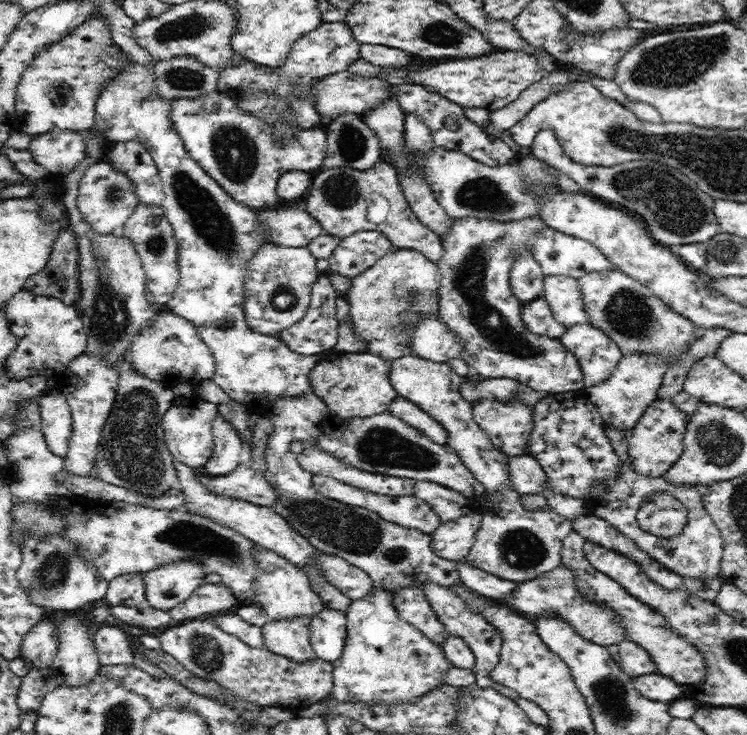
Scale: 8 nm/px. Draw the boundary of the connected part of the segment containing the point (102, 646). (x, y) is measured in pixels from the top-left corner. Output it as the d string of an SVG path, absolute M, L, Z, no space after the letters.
M106 622L96 631L93 641L103 667L133 662L135 649L132 647L136 646L130 645L129 635L124 629Z

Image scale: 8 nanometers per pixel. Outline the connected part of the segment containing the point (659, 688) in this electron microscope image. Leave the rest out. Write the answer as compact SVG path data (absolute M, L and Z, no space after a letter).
M660 672L641 674L630 679L634 688L639 690L646 698L670 703L681 696L681 684Z

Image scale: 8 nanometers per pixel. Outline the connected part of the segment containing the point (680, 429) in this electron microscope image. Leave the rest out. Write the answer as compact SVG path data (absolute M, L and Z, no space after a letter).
M655 400L632 429L630 455L636 470L651 477L667 476L683 454L687 414L672 406L669 400Z

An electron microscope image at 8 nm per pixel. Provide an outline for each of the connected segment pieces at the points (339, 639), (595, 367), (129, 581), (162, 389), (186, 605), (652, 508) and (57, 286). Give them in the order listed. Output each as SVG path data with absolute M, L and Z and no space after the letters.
M324 608L312 616L309 643L314 656L334 662L342 656L347 636L345 611Z
M590 323L568 329L560 340L577 358L585 387L608 378L623 355L619 345L606 332Z
M126 573L108 582L104 600L108 606L124 605L134 608L148 601L143 574Z
M124 350L119 355L116 396L108 418L102 427L91 470L100 480L119 486L128 492L136 493L144 501L159 501L160 498L170 494L171 490L175 488L176 482L179 482L173 455L169 452L163 435L164 414L172 406L176 394L172 388L166 388L163 382L158 382L141 374L132 362L129 351Z
M206 582L194 590L186 600L169 608L169 617L178 622L200 619L210 615L228 613L228 610L236 604L237 599L231 590L224 584L212 584Z
M658 489L641 498L637 521L642 530L669 539L684 530L688 522L688 509L672 493Z
M72 231L60 232L52 258L40 274L31 276L24 288L34 294L59 298L67 306L76 306L79 297L78 253Z

